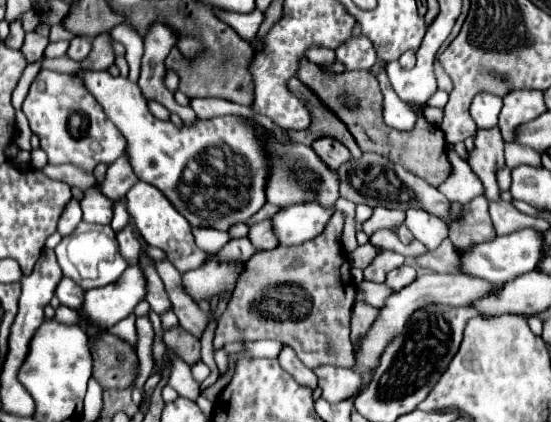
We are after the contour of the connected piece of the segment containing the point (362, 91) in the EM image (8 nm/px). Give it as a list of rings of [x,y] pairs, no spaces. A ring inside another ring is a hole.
[[[301,61],[301,67],[297,71],[297,77],[315,91],[315,95],[331,111],[335,111],[341,121],[349,127],[357,143],[365,153],[381,153],[383,157],[389,157],[391,161],[403,165],[413,175],[425,179],[427,183],[439,187],[453,171],[449,157],[447,157],[447,143],[445,133],[441,133],[439,127],[425,121],[425,117],[419,117],[417,125],[411,131],[397,131],[383,123],[381,109],[383,109],[383,95],[377,85],[377,79],[369,75],[369,71],[343,71],[333,73],[329,69],[323,69],[317,63]],[[341,97],[355,97],[355,107],[347,107],[341,103]]]

